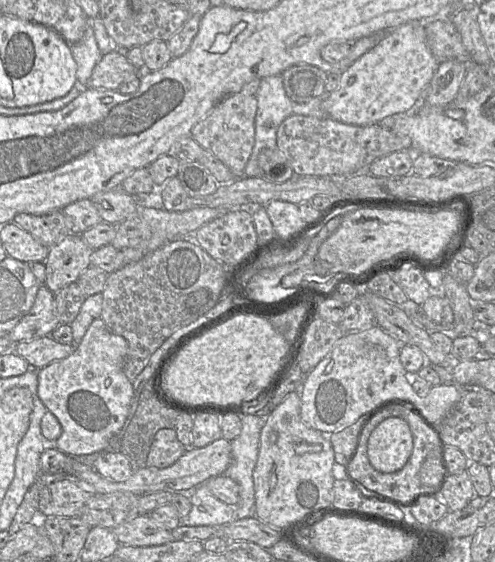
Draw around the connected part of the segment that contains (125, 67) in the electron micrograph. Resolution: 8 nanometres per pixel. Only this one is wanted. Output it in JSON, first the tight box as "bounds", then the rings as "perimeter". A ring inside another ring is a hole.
{"bounds":[87,50,140,90],"perimeter":[[[114,50],[104,54],[95,66],[87,88],[118,90],[120,85],[140,75],[126,57],[126,51]]]}

